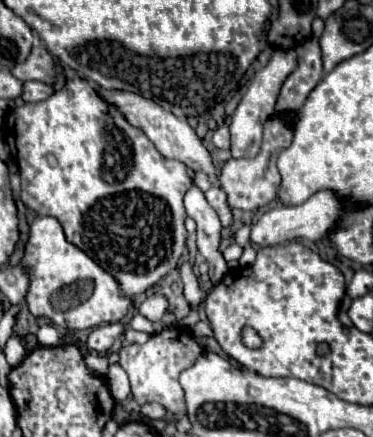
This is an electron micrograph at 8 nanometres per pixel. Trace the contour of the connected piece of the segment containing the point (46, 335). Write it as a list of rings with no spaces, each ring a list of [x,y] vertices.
[[[41,325],[39,331],[37,331],[37,339],[39,339],[41,345],[53,347],[53,345],[59,343],[59,333],[57,333],[57,329],[53,325]]]

